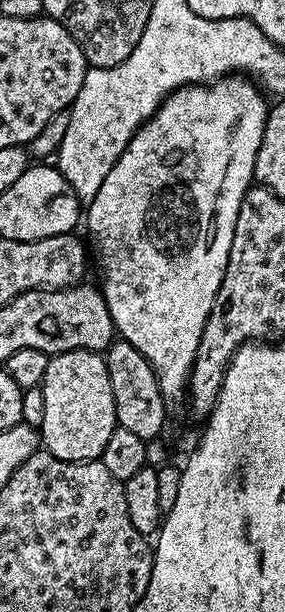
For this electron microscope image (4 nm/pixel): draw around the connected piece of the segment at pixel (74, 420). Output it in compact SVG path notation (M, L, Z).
M89 349L52 355L39 387L43 396L43 412L39 421L42 445L49 454L68 462L98 459L107 446L108 437L118 425L107 364L100 353Z

